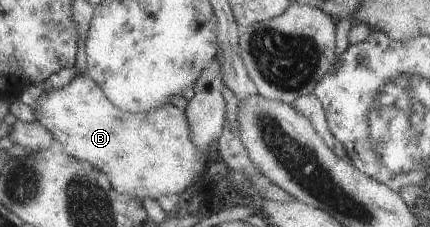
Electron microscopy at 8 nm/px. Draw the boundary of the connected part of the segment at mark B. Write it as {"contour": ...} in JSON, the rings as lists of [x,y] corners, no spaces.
{"contour":[[[76,75],[74,76],[68,84],[61,86],[61,88],[47,89],[41,96],[35,101],[33,110],[34,120],[37,121],[41,126],[44,126],[48,133],[53,137],[55,142],[55,148],[63,151],[67,156],[84,160],[98,168],[107,178],[109,179],[111,188],[114,191],[117,191],[121,194],[128,194],[133,198],[138,198],[143,200],[144,198],[151,197],[155,199],[161,194],[165,195],[175,195],[179,194],[183,189],[190,187],[192,182],[205,170],[208,162],[211,159],[211,156],[214,156],[212,153],[208,157],[203,157],[202,152],[192,143],[190,139],[190,130],[188,124],[186,123],[186,118],[184,111],[178,109],[175,106],[172,106],[170,103],[165,103],[160,107],[155,107],[147,112],[142,113],[132,113],[129,111],[120,111],[114,104],[111,104],[107,97],[103,94],[103,91],[99,88],[99,85],[96,85],[87,75]]]}

